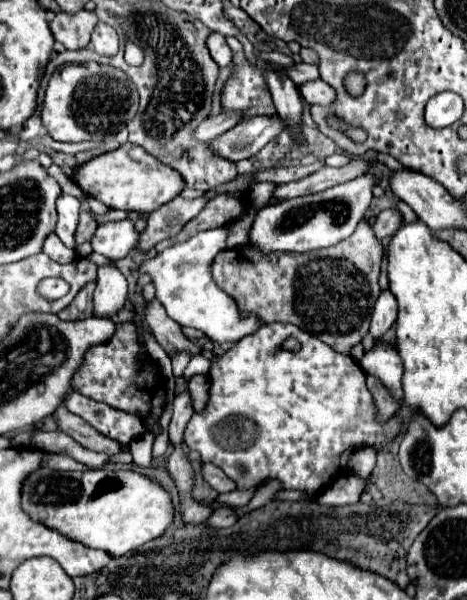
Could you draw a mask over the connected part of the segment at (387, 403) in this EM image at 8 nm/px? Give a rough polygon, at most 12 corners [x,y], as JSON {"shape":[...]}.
{"shape":[[367,377],[379,409],[379,419],[389,419],[399,411],[401,403],[377,381]]}

